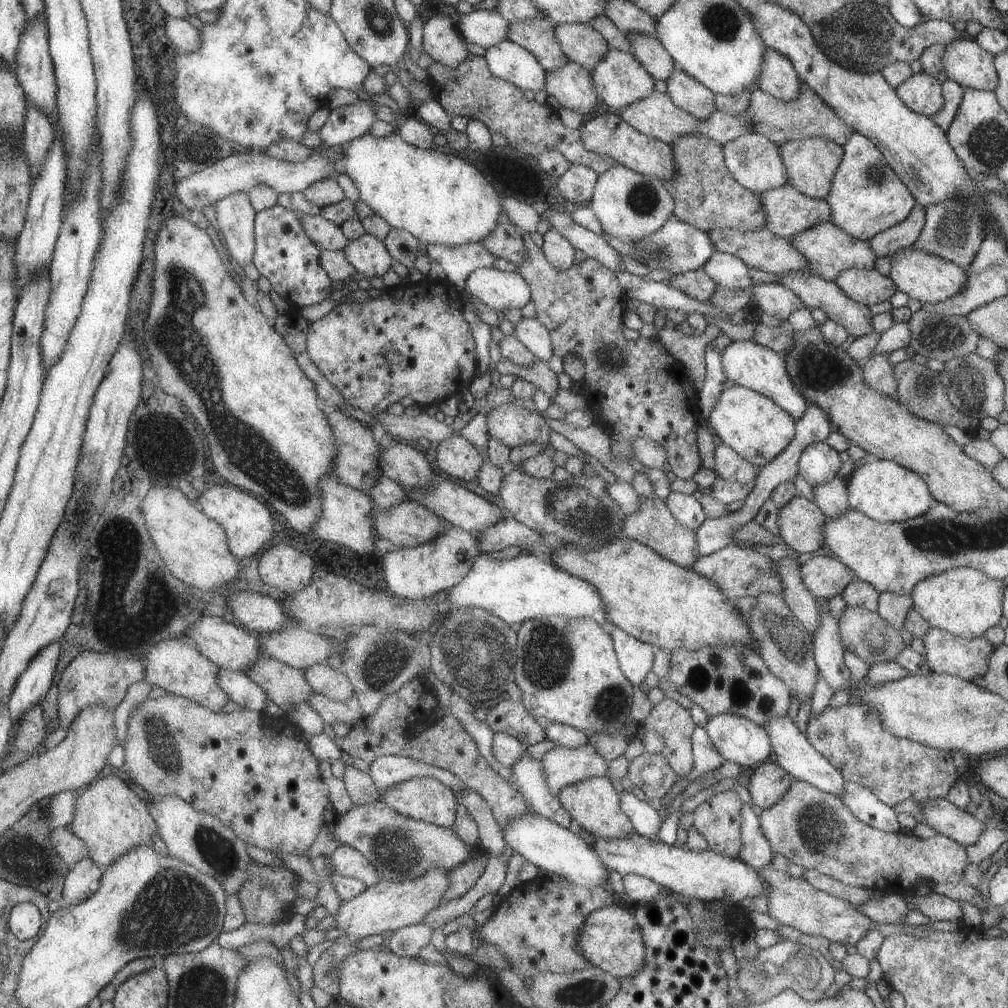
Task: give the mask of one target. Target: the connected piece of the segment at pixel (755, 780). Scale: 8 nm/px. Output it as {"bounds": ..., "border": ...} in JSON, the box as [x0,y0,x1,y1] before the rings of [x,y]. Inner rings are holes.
{"bounds":[746,763,795,811],"border":[[[760,763],[747,771],[748,783],[746,788],[752,804],[758,811],[769,808],[795,781],[777,763]]]}

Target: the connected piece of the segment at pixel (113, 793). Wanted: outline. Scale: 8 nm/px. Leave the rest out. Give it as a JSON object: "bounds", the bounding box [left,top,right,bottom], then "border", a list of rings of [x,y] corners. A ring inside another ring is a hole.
{"bounds":[69,772,158,868],"border":[[[110,772],[105,773],[78,796],[77,812],[69,827],[86,842],[89,857],[102,868],[112,865],[131,847],[151,846],[151,836],[158,830],[153,816],[149,816],[148,806],[135,796],[135,792],[127,784],[123,784],[117,774]]]}

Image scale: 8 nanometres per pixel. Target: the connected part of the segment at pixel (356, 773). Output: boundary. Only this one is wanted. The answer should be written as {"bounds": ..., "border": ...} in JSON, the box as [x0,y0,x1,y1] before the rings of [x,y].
{"bounds":[340,752,378,805],"border":[[[341,752],[340,759],[344,764],[343,776],[340,778],[353,805],[369,804],[378,800],[378,790],[368,773],[352,767],[350,757]]]}

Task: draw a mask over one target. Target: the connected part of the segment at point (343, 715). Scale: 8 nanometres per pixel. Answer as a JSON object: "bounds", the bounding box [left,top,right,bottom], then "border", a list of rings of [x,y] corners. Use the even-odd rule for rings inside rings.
{"bounds":[306,692,363,728],"border":[[[313,692],[306,698],[306,703],[314,711],[317,711],[324,724],[328,725],[336,720],[343,722],[345,727],[350,728],[355,720],[363,716],[361,707],[354,695],[344,701],[332,701],[322,694]]]}

